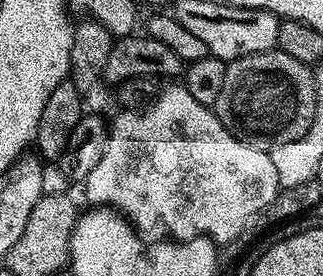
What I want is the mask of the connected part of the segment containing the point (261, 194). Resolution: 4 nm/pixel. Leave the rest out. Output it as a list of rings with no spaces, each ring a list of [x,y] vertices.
[[[172,82],[169,84],[172,84],[169,88],[161,87],[155,99],[143,110],[121,111],[119,113],[121,116],[116,121],[111,121],[106,150],[102,150],[102,158],[98,161],[98,166],[94,166],[94,170],[90,170],[87,180],[83,181],[82,188],[84,188],[85,194],[88,195],[89,205],[107,206],[119,212],[121,216],[131,221],[136,231],[141,234],[147,234],[149,237],[152,235],[152,238],[165,236],[176,242],[206,236],[217,245],[229,244],[232,240],[240,239],[242,230],[246,230],[248,223],[252,220],[259,221],[260,216],[267,213],[268,208],[280,195],[282,189],[278,182],[278,173],[275,170],[274,162],[271,155],[263,147],[239,140],[233,132],[226,130],[226,126],[222,126],[222,122],[216,117],[215,111],[209,105],[194,102],[194,97],[184,89],[183,83]]]

